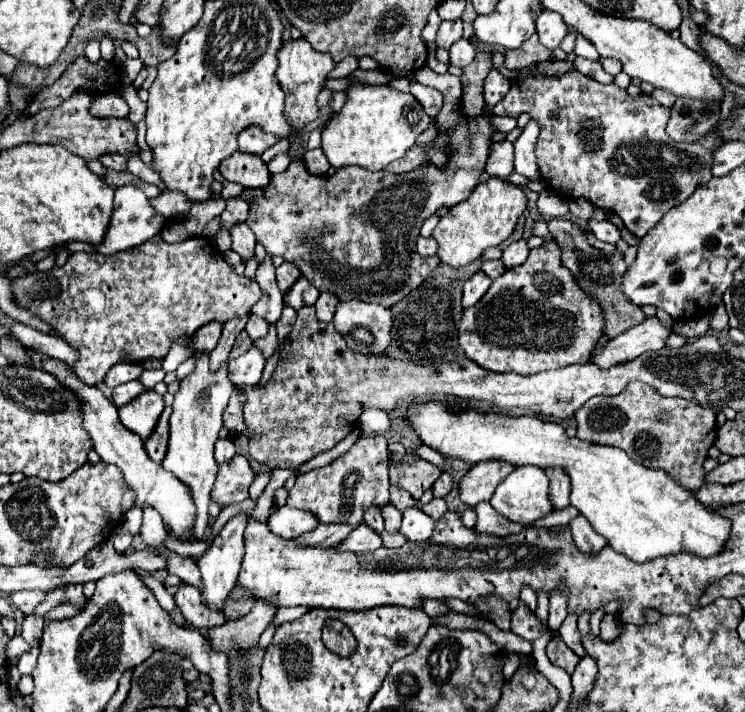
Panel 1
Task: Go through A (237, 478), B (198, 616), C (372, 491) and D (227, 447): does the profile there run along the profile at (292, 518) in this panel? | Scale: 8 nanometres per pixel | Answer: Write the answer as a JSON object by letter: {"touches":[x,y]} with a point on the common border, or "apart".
{"A":"apart","B":"apart","C":{"touches":[304,510]},"D":"apart"}

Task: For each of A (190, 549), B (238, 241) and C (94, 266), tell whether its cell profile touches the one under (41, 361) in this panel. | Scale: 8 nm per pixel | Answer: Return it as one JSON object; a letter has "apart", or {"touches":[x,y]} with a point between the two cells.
{"A":{"touches":[182,539]},"B":"apart","C":{"touches":[79,378]}}

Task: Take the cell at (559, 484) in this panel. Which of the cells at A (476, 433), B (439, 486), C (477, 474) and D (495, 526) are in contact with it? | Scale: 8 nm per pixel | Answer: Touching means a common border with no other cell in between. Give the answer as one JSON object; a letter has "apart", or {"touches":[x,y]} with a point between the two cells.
{"A":{"touches":[569,480]},"B":"apart","C":"apart","D":"apart"}

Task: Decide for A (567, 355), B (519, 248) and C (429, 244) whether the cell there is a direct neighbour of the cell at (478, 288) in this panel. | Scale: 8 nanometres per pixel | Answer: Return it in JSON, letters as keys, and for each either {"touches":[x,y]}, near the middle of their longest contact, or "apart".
{"A":{"touches":[481,296]},"B":"apart","C":"apart"}

